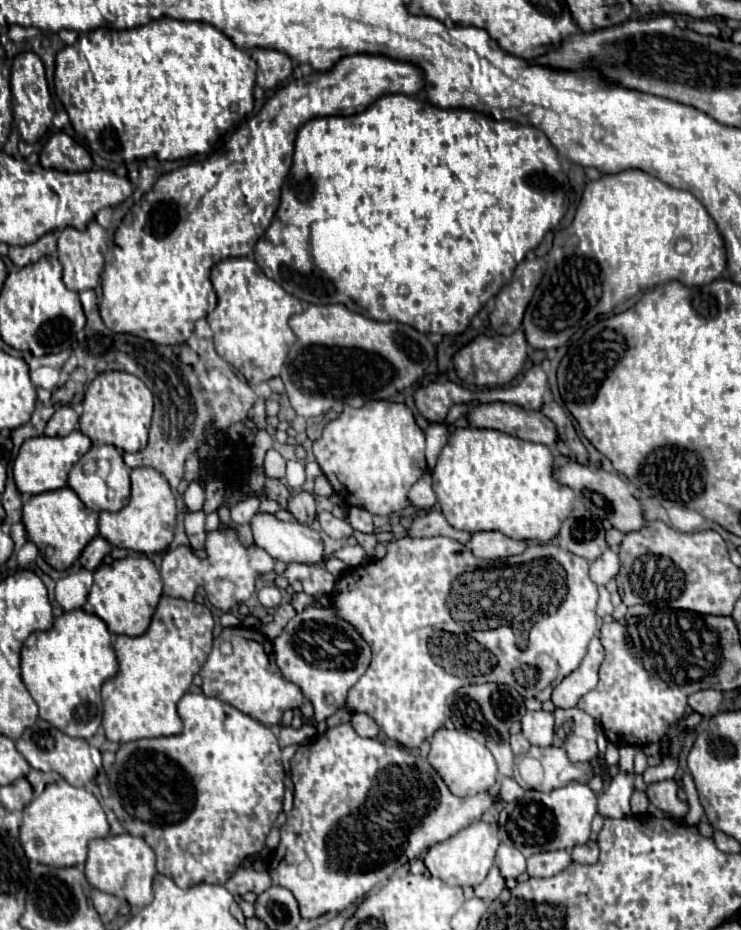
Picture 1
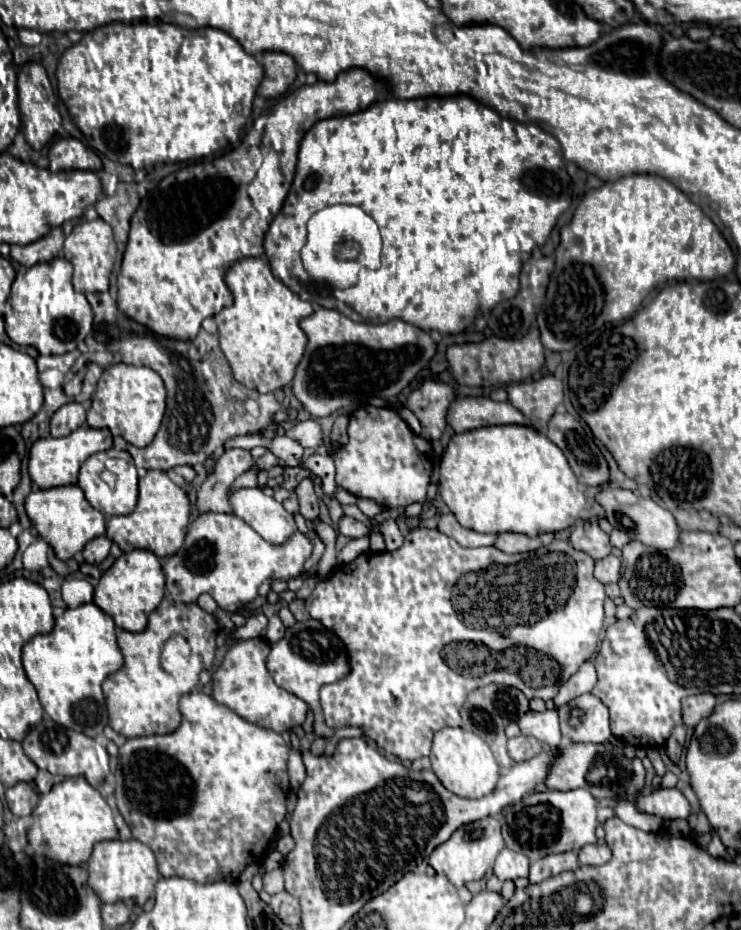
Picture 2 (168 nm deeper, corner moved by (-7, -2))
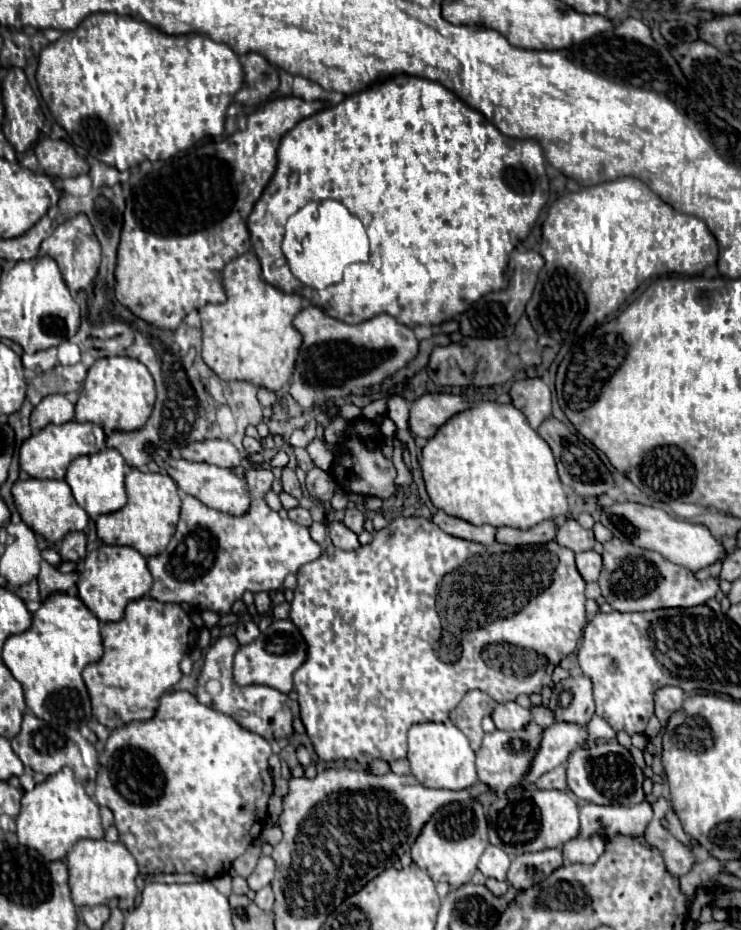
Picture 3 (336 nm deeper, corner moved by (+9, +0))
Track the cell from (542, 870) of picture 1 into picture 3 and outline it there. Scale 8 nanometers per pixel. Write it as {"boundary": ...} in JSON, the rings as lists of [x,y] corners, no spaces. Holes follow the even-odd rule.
{"boundary":[[[560,848],[516,856],[508,870],[508,882],[516,890],[530,888],[530,886],[542,882],[546,876],[550,876],[556,868],[560,868],[562,862],[564,860],[562,860]]]}

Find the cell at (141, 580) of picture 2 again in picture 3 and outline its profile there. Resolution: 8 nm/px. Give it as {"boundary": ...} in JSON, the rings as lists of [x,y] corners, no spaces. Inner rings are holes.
{"boundary":[[[102,544],[98,550],[88,552],[84,560],[84,570],[78,580],[78,596],[88,606],[96,618],[106,622],[118,622],[124,616],[124,608],[128,602],[142,598],[152,588],[152,576],[146,566],[146,558],[128,546],[106,546]]]}

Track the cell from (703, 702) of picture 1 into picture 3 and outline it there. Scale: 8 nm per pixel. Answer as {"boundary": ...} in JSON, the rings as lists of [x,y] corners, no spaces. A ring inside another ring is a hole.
{"boundary":[[[666,686],[660,688],[660,692],[656,692],[656,716],[662,722],[662,726],[666,726],[668,718],[674,712],[682,710],[684,700],[686,700],[686,692],[676,686]]]}

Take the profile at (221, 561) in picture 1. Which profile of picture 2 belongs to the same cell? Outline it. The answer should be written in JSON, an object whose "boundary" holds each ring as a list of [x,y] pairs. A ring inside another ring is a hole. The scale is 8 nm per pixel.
{"boundary":[[[204,512],[194,518],[194,522],[188,528],[184,546],[166,560],[164,574],[166,574],[166,592],[176,602],[196,602],[200,594],[210,594],[216,604],[226,612],[238,612],[244,604],[252,602],[258,594],[258,586],[264,580],[292,580],[304,574],[304,562],[312,554],[312,542],[302,532],[292,534],[288,542],[282,542],[280,546],[266,542],[256,530],[252,530],[244,520],[240,520],[234,514],[218,514],[218,512]]]}

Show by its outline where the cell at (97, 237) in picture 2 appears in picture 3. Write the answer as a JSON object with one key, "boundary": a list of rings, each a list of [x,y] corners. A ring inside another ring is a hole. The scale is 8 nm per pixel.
{"boundary":[[[78,214],[74,218],[64,220],[62,224],[58,224],[56,230],[40,246],[40,254],[46,254],[46,256],[56,260],[56,264],[58,264],[58,268],[62,272],[62,278],[64,278],[66,286],[72,292],[90,288],[94,278],[96,278],[96,274],[98,274],[98,266],[100,266],[100,242],[96,240],[92,224],[90,224],[90,220],[84,214]]]}

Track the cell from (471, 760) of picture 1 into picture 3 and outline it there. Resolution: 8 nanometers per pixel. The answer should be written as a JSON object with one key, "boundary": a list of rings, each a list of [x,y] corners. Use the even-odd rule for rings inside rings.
{"boundary":[[[416,724],[408,732],[408,760],[416,780],[428,788],[464,790],[478,782],[476,756],[468,738],[454,724]]]}

